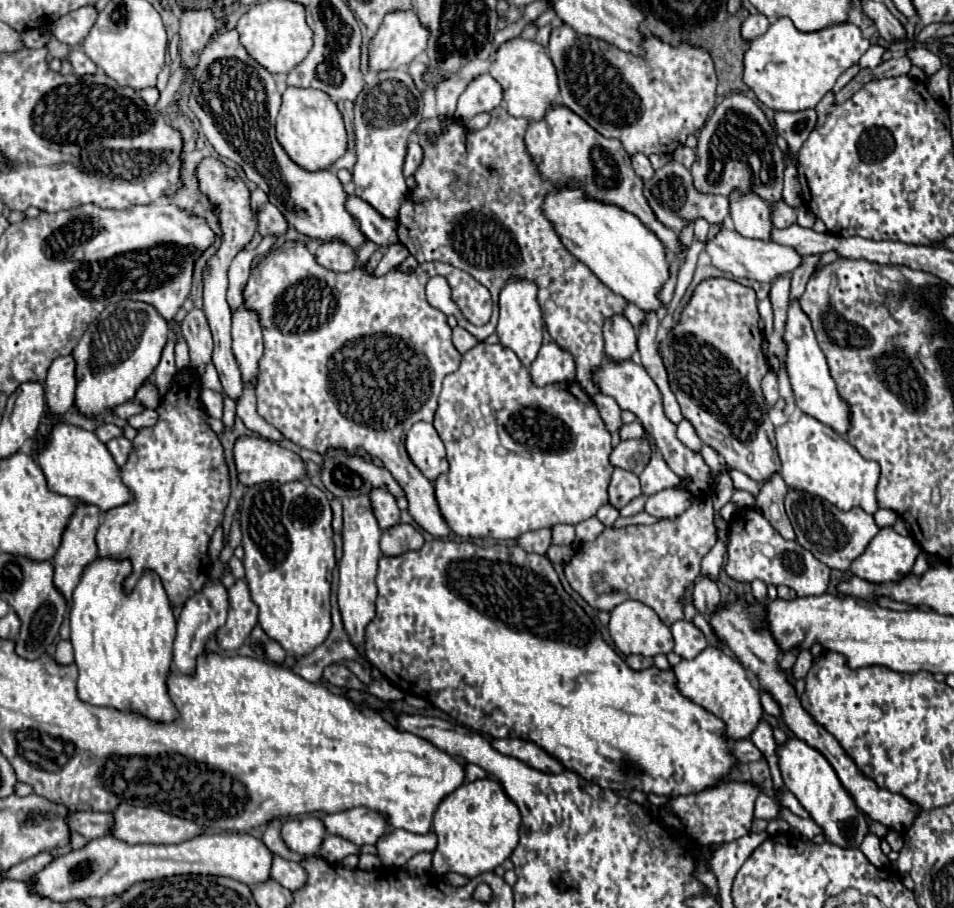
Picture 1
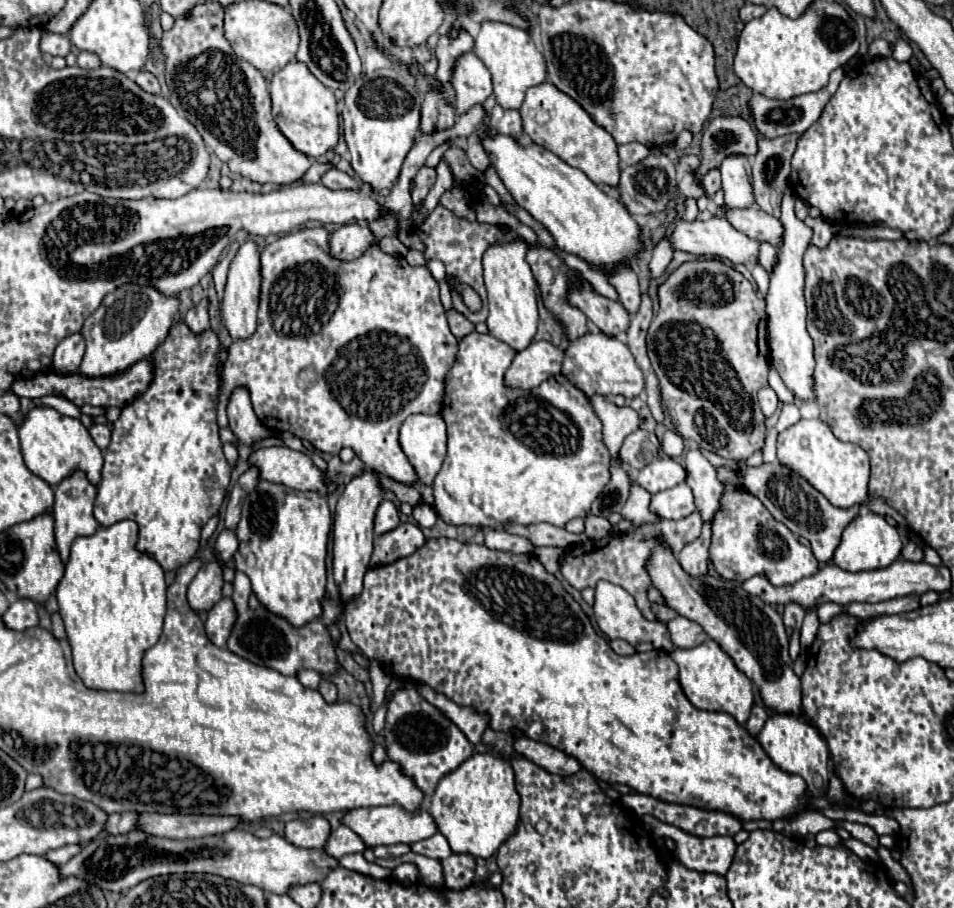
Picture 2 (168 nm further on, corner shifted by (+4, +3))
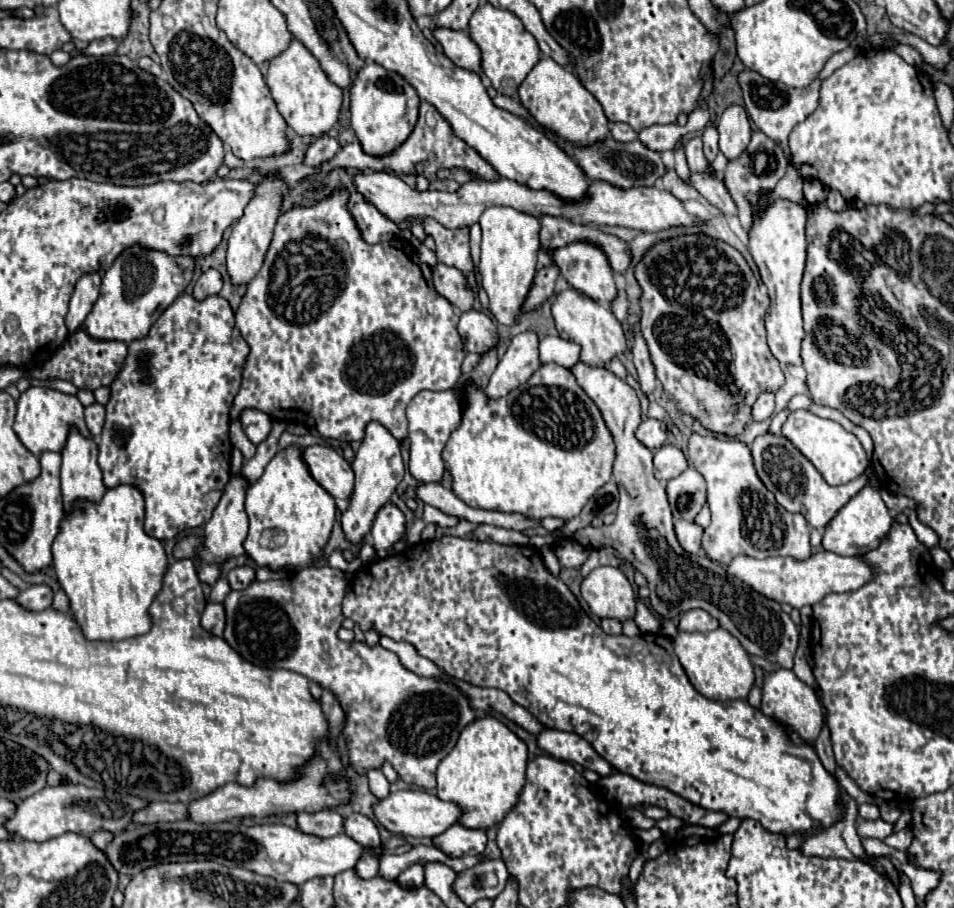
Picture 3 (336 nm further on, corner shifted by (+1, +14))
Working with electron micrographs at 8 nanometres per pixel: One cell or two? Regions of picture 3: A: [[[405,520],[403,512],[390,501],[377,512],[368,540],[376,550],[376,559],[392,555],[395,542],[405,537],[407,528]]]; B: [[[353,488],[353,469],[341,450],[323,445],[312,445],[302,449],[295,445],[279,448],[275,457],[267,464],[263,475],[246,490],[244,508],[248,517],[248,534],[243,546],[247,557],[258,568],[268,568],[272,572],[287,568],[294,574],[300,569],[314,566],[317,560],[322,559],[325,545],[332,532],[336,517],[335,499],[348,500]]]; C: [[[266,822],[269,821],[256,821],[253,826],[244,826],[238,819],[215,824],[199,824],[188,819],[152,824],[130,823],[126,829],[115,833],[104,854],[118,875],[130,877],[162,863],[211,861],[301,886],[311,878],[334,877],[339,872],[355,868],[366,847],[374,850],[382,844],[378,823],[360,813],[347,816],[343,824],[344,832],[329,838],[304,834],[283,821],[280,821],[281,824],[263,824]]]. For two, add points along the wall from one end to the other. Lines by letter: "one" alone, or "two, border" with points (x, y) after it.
A: one
B: two, border (302, 449), (300, 455), (307, 466), (308, 472), (334, 499)
C: two, border (343, 833), (354, 839), (364, 848)

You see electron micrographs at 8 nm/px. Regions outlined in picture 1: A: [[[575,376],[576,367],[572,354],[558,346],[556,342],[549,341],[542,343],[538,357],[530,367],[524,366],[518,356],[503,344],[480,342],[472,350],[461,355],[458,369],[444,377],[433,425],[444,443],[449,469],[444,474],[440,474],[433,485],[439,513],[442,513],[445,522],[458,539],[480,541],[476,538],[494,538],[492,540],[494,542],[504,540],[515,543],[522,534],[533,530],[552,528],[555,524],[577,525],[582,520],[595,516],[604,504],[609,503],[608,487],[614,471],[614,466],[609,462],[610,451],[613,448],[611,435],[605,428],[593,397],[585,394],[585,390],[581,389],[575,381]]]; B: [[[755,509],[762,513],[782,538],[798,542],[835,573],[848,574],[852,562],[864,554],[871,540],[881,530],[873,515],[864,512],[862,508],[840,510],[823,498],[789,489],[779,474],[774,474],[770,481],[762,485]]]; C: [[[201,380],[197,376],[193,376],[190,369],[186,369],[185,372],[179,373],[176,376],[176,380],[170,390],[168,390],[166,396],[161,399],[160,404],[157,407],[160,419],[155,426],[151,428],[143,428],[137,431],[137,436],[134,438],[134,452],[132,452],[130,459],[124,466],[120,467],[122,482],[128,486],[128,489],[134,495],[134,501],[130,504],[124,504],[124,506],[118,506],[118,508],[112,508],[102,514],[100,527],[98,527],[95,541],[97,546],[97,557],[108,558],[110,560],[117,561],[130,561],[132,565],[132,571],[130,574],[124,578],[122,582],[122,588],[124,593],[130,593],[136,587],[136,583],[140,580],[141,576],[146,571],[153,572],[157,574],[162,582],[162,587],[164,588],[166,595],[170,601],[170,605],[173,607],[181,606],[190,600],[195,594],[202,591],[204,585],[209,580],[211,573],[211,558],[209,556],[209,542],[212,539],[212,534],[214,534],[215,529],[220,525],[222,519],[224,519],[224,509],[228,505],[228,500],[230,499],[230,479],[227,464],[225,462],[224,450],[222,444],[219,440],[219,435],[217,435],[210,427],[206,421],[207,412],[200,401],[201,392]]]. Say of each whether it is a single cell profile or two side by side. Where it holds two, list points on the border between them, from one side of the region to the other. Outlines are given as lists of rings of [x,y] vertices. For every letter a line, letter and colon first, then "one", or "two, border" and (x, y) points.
A: two, border (529, 367), (528, 373), (530, 378), (537, 385), (541, 386), (560, 381), (574, 381)
B: two, border (789, 489), (784, 498), (784, 509), (794, 532), (795, 540)
C: one

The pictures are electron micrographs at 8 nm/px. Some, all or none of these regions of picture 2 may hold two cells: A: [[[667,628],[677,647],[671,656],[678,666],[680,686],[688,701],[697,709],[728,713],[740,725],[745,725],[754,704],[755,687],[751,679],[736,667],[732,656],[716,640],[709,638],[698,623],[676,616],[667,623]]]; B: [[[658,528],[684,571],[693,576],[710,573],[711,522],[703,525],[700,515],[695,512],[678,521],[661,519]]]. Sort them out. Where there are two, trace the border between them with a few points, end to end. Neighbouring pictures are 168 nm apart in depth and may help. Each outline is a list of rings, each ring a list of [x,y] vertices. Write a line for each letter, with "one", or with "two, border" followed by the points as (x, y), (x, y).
A: two, border (709, 638), (695, 646), (677, 648)
B: two, border (703, 525), (699, 534), (690, 539), (677, 554)

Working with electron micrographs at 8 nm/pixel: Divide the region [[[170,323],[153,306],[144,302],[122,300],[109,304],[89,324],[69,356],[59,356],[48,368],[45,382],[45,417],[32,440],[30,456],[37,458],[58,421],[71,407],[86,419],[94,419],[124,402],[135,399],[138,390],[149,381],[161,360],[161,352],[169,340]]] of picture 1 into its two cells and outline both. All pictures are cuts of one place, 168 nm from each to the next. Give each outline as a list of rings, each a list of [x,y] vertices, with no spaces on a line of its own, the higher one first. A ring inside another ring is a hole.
[[[122,300],[106,306],[71,352],[76,363],[73,407],[77,413],[94,419],[135,399],[160,363],[161,352],[170,337],[169,325],[153,306],[144,302]]]
[[[59,356],[53,360],[48,368],[45,382],[45,417],[46,420],[39,424],[35,437],[32,440],[30,456],[37,458],[47,442],[50,441],[51,432],[58,421],[58,416],[64,416],[74,405],[76,378],[76,363],[74,358]]]

